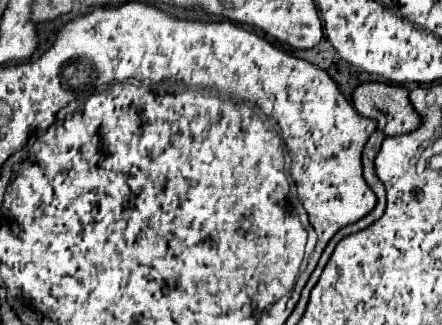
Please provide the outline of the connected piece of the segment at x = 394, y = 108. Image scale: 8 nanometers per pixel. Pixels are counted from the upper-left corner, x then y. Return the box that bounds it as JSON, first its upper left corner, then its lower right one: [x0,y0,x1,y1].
[354,84,420,136]

